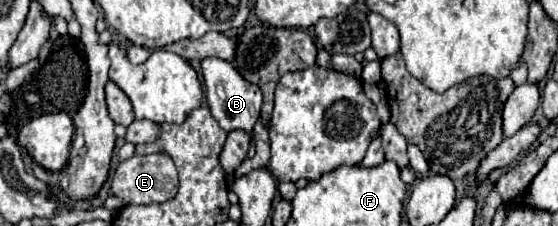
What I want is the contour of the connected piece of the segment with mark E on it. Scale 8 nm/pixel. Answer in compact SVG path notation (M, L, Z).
M150 154L150 156L138 156L124 160L116 176L112 180L112 194L122 198L126 204L162 204L172 200L178 194L178 172L170 156L164 154Z

